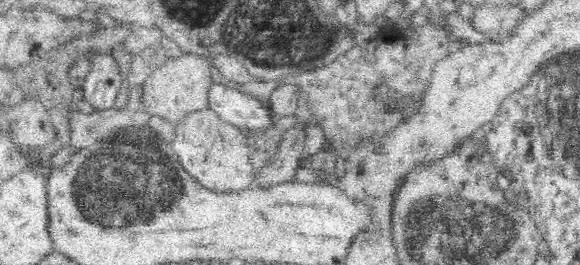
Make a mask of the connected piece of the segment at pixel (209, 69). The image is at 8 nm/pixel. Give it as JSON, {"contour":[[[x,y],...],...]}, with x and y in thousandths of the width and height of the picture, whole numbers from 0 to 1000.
{"contour":[[[314,200],[310,215],[283,230],[252,306],[248,321],[247,411],[259,434],[278,434],[286,453],[305,453],[331,415],[350,415],[360,404],[359,351],[371,272],[366,226],[355,208]]]}

